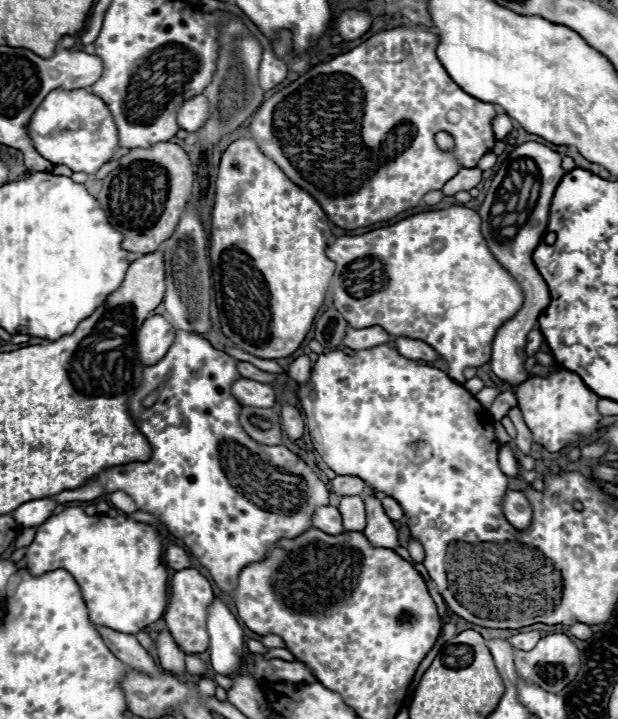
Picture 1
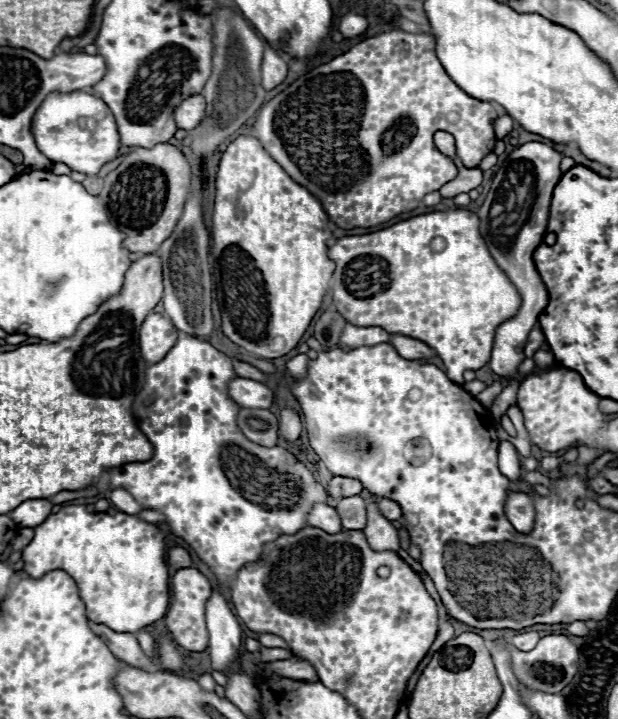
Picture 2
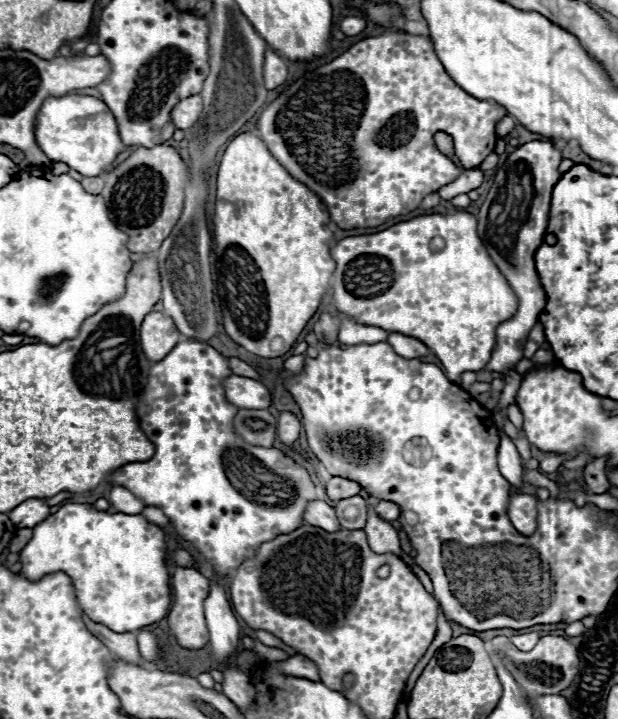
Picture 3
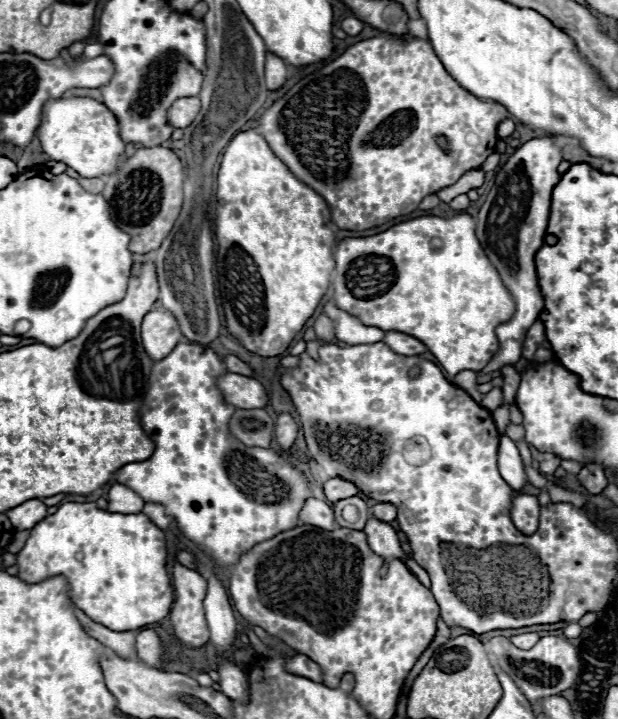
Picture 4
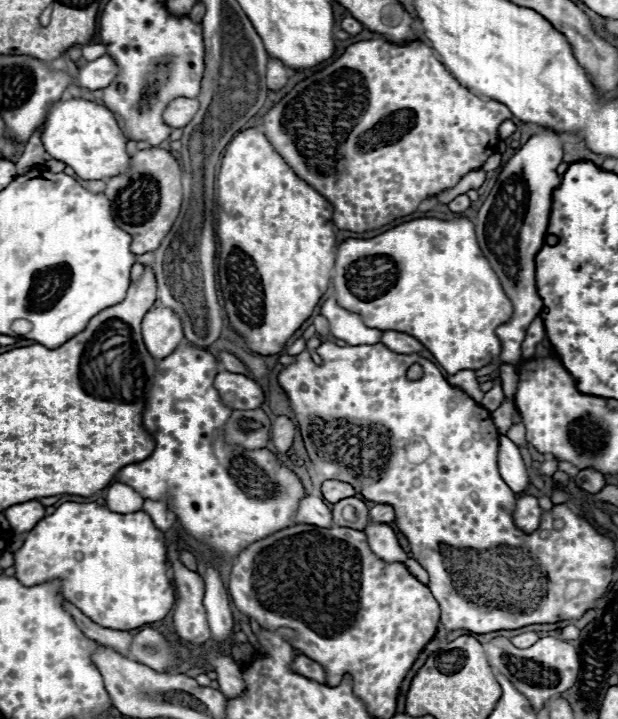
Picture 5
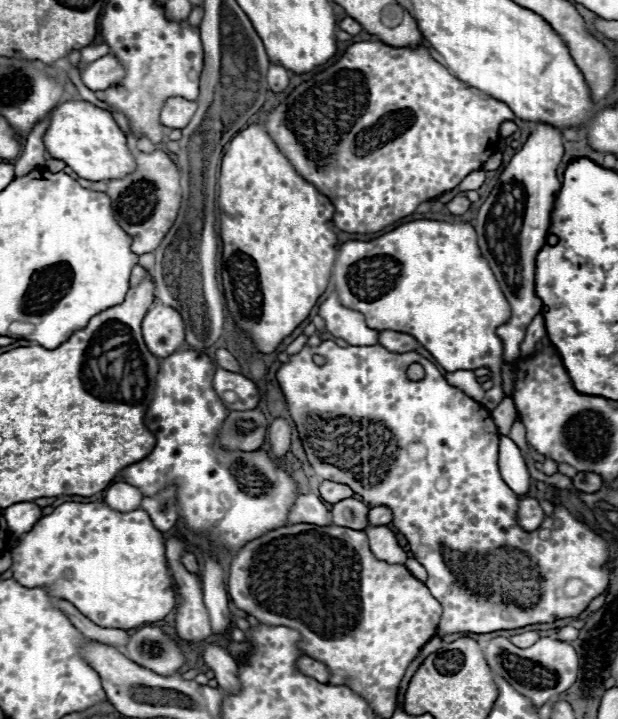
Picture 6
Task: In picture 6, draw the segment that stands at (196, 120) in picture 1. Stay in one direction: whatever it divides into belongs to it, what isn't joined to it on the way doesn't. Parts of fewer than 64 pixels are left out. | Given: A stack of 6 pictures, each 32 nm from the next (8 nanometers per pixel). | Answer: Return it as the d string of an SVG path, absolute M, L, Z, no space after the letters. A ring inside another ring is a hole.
M168 98L160 110L160 122L166 128L182 130L190 122L194 112L196 112L196 102L184 98Z

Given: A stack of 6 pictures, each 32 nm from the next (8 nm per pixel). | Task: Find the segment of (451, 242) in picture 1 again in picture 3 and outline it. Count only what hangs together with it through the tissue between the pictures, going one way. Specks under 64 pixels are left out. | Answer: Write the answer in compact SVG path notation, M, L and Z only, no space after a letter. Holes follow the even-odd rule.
M464 210L450 216L418 216L378 234L342 238L332 248L332 258L336 260L332 276L334 306L364 326L378 326L386 332L400 332L422 340L442 362L452 382L458 382L462 372L478 372L490 362L496 348L496 326L510 320L518 308L512 288L476 234L476 218Z

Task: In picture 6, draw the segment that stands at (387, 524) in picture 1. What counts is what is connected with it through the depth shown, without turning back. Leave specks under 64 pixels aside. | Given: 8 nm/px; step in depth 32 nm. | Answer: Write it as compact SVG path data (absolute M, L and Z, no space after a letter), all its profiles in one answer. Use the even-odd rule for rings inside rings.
M366 526L366 534L370 538L372 554L388 564L404 564L408 560L406 552L398 546L396 536L386 526Z

